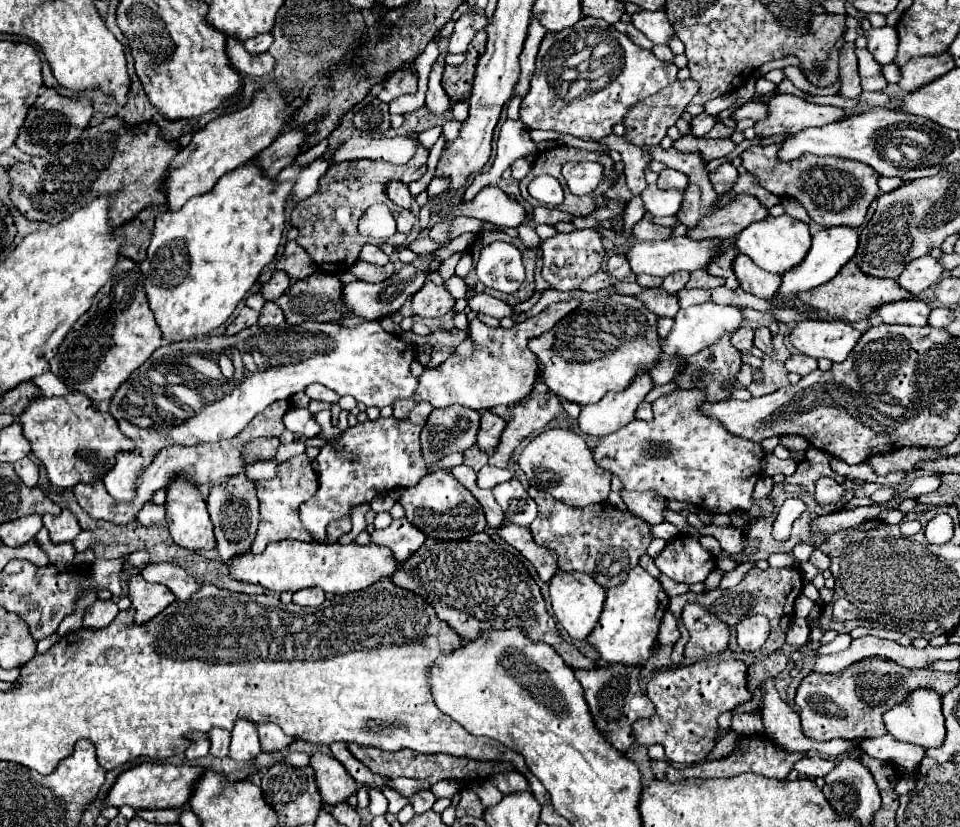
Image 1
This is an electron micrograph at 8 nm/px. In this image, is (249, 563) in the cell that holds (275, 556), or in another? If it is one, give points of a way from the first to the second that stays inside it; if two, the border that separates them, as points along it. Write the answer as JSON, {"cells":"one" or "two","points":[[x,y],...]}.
{"cells":"one","points":[[262,563]]}

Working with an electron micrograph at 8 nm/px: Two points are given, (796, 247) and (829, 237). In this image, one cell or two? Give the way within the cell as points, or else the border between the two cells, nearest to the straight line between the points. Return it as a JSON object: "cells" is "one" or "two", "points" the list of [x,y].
{"cells":"two","points":[[781,275],[785,274],[788,270],[795,268],[804,259],[804,256],[808,253],[808,250],[810,250],[811,236]]}

